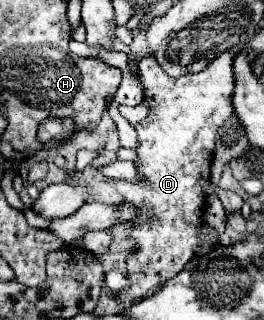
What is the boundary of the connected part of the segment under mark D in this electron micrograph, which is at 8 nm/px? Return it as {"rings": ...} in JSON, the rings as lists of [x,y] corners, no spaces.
{"rings":[[[242,44],[230,48],[230,52],[222,52],[202,72],[182,78],[166,76],[152,54],[140,60],[144,102],[150,108],[148,116],[136,126],[138,160],[134,164],[140,180],[112,180],[112,186],[122,194],[124,202],[138,208],[138,224],[128,230],[128,240],[138,246],[126,260],[126,280],[130,286],[118,295],[123,303],[131,304],[143,298],[154,286],[176,276],[196,254],[202,238],[214,244],[218,242],[218,232],[202,222],[208,198],[204,188],[210,184],[216,132],[232,116],[232,56],[240,52],[240,48]]]}

